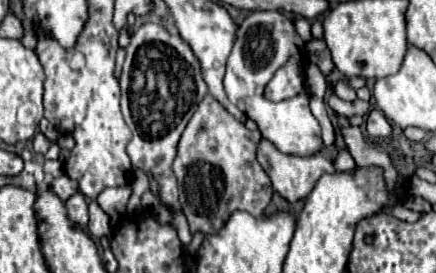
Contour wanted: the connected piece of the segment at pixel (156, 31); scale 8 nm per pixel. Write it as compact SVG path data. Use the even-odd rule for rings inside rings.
M150 21L140 25L126 47L126 61L120 75L122 89L122 115L132 129L128 143L128 155L132 165L142 171L152 171L160 183L162 205L172 205L178 237L184 245L190 245L192 233L178 203L178 183L172 173L172 161L176 157L178 139L194 115L198 103L208 93L208 87L200 73L200 63L190 45L176 33L170 33L162 23Z

